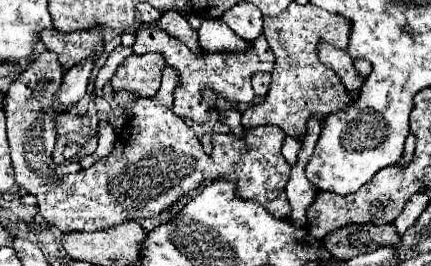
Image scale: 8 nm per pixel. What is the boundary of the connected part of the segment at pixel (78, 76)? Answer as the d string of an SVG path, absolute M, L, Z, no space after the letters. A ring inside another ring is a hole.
M91 56L89 60L83 60L81 64L75 64L73 68L67 70L57 98L59 110L67 110L71 104L77 104L85 96L93 68L95 68L95 58Z

